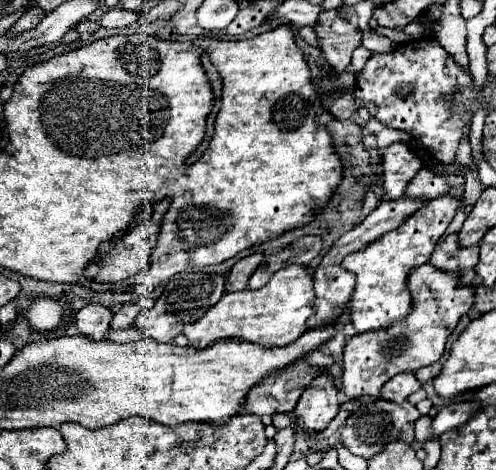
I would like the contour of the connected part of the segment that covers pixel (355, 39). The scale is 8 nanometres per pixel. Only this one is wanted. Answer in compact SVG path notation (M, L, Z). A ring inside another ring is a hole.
M333 11L323 13L317 25L317 37L321 39L321 51L327 63L337 69L345 71L351 63L351 53L355 47L361 45L361 31L355 23L343 19L339 13Z

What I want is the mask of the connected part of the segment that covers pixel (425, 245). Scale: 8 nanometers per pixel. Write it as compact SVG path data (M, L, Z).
M451 195L427 201L417 213L407 217L397 229L385 233L385 237L381 237L379 241L373 241L373 245L367 245L357 253L349 253L341 261L343 269L357 275L357 285L347 307L349 307L349 319L359 333L381 329L391 321L397 321L405 317L405 313L409 313L411 295L405 285L407 275L413 267L419 267L429 261L437 239L445 233L459 205L461 201L453 199Z

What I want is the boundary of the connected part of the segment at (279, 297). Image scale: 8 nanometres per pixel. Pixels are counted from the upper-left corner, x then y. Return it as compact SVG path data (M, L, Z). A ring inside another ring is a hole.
M293 265L277 271L269 283L257 291L243 289L225 293L213 309L205 311L201 321L185 325L183 335L189 339L189 345L197 349L205 349L219 339L243 339L261 347L285 347L303 335L305 321L313 315L313 305L313 277L307 273L307 267Z

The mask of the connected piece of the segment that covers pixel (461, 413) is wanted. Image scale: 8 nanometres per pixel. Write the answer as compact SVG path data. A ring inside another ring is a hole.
M463 401L463 403L451 403L451 405L445 405L443 409L439 409L439 413L435 415L433 423L431 423L431 433L433 435L441 435L449 429L455 429L459 425L463 425L473 411L477 411L479 405L473 405L469 401Z

